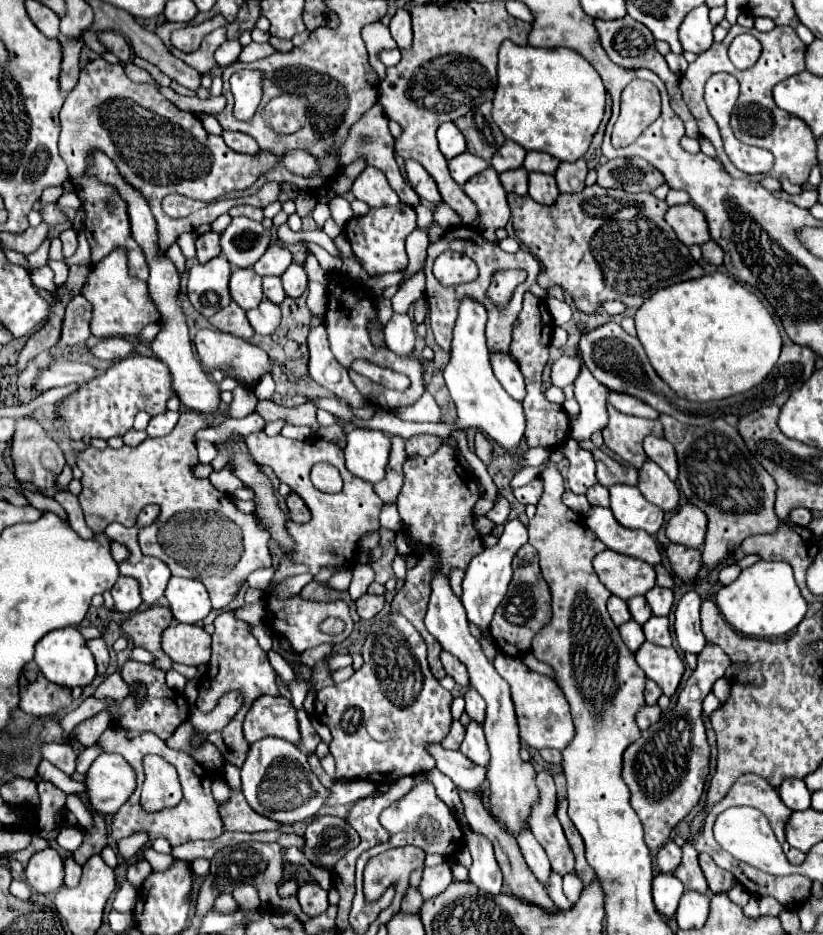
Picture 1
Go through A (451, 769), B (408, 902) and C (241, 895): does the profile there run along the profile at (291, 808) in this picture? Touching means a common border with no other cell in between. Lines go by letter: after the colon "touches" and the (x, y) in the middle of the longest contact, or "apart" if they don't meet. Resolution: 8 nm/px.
A: apart
B: apart
C: apart

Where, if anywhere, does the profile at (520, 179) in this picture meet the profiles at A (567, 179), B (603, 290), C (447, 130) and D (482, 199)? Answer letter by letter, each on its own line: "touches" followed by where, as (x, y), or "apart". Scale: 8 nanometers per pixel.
A: apart
B: touches (517, 194)
C: apart
D: touches (501, 183)

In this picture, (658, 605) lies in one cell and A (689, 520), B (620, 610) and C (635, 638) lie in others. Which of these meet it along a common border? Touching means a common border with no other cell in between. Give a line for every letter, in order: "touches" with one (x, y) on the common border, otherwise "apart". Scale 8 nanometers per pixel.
A: apart
B: apart
C: apart

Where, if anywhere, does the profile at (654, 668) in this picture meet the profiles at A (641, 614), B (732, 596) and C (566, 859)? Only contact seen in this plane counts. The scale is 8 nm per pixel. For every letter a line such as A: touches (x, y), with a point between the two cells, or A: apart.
A: apart
B: apart
C: apart

